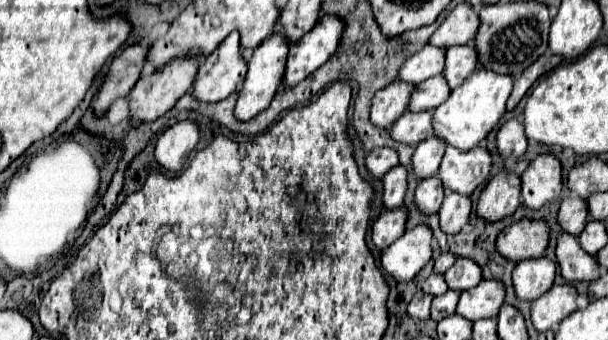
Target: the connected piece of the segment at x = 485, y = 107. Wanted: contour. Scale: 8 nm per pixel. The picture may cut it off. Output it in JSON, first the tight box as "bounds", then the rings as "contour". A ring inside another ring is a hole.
{"bounds":[434,69,514,149],"contour":[[[476,69],[460,87],[452,89],[448,101],[444,101],[434,111],[434,133],[448,141],[448,145],[458,149],[476,147],[502,119],[506,113],[506,101],[514,87],[514,79],[510,75],[496,75],[494,71]]]}

